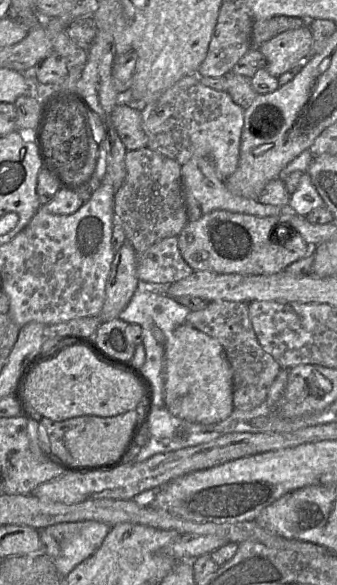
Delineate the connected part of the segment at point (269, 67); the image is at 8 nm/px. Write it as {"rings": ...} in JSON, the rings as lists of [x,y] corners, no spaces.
{"rings":[[[309,26],[282,32],[258,48],[265,56],[265,69],[274,77],[289,71],[311,56],[313,34]]]}

